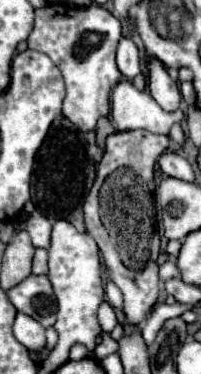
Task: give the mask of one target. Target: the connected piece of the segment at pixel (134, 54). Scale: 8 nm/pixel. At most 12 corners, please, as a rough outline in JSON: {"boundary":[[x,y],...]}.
{"boundary":[[132,38],[118,44],[116,64],[126,80],[140,74],[140,50]]}

